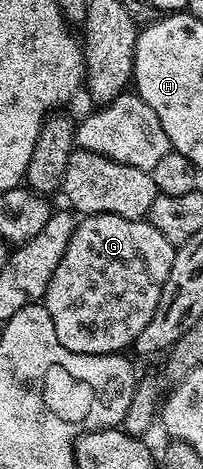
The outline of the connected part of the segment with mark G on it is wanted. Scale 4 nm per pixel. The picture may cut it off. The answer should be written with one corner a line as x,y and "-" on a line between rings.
104,214
84,216
73,231
67,253
63,253
43,300
43,306
51,313
59,345
71,349
71,353
84,355
111,355
124,352
124,347
132,348
159,305
167,273
171,273
174,250
175,244
145,219

